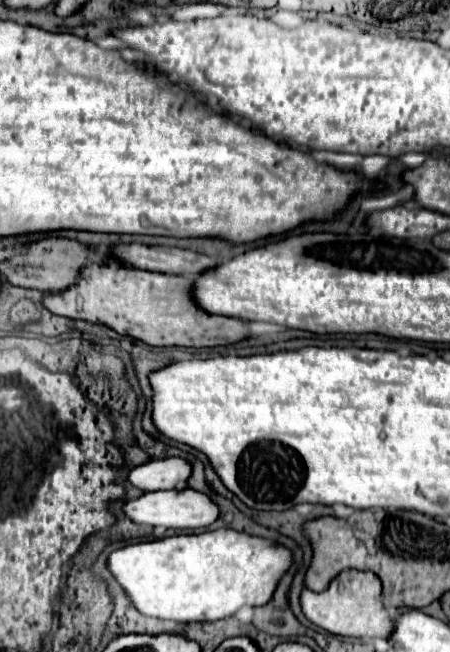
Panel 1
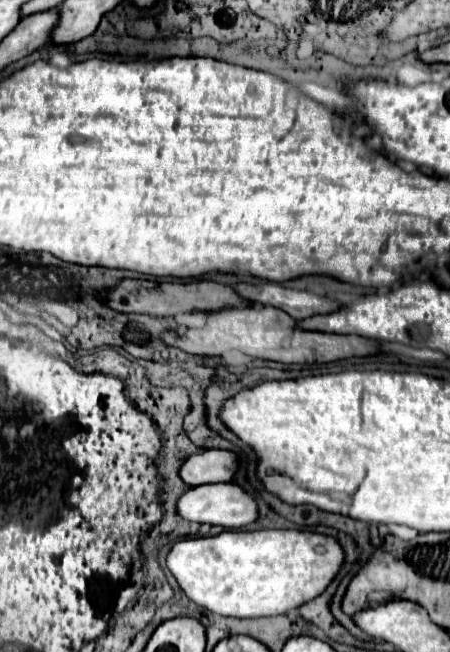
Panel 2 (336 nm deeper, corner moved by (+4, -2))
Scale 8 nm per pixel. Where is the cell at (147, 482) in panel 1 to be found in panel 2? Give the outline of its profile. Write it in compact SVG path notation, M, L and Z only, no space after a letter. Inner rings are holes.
M205 449L185 459L185 463L179 467L179 477L189 487L197 487L203 483L231 481L235 469L237 469L237 459L231 451Z

